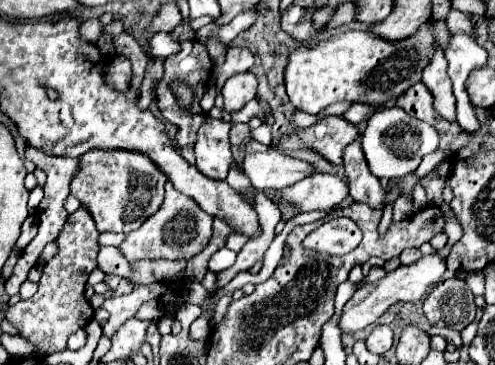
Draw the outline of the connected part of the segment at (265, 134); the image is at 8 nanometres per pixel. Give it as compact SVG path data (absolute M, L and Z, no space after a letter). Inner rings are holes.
M264 122L259 127L252 130L252 137L260 143L270 146L273 139L272 127Z

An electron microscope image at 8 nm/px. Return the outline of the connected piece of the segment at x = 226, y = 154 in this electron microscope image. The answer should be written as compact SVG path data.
M206 114L204 124L198 130L198 140L194 144L196 168L214 180L226 180L232 164L232 152L228 142L230 122L212 118Z

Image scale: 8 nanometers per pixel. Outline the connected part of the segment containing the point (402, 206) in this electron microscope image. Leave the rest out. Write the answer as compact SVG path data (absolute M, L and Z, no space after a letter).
M399 196L393 205L393 220L399 222L410 216L413 212L413 201L411 198Z

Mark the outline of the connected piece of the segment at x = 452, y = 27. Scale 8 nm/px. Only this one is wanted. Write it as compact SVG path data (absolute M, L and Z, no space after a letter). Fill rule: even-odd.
M450 10L448 18L446 18L446 24L448 24L448 30L450 30L452 34L456 34L456 32L466 32L470 38L476 38L474 20L472 20L472 16L470 16L470 14Z

